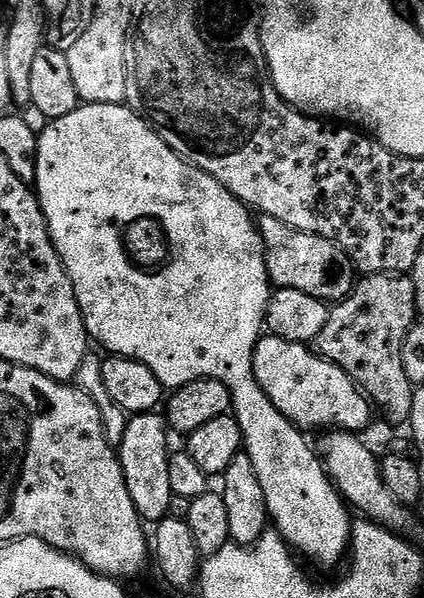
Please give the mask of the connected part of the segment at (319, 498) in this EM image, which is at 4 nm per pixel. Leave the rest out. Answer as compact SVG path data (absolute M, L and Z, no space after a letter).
M83 103L69 115L54 118L47 130L39 133L39 150L37 151L37 175L33 188L39 199L39 206L47 220L53 243L63 260L63 266L77 295L77 303L83 312L83 322L87 324L87 332L107 348L106 352L121 357L132 357L135 361L145 363L157 375L164 390L174 391L182 385L202 377L215 377L218 381L226 381L231 389L231 409L243 429L245 451L253 459L253 467L257 467L257 477L261 479L261 491L265 491L265 503L272 522L277 523L278 532L286 538L287 544L298 554L304 553L312 557L319 565L331 569L338 563L339 557L346 558L351 544L352 510L343 499L343 494L335 488L335 483L321 460L320 454L311 450L306 441L304 430L294 425L284 413L269 399L255 378L253 355L260 337L265 333L267 305L271 301L273 286L267 273L267 248L263 245L263 235L259 230L252 210L238 201L213 175L198 169L190 161L179 156L162 136L138 112L135 113L123 103Z

